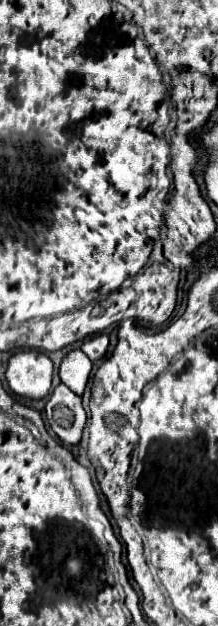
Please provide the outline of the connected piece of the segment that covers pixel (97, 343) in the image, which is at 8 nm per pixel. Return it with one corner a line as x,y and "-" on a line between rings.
97,334
93,336
91,340
85,340
81,350
91,358
91,360
99,360
105,356
107,352
107,346
109,346
109,338
105,334

